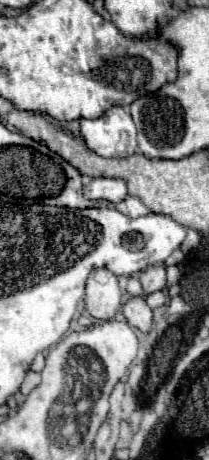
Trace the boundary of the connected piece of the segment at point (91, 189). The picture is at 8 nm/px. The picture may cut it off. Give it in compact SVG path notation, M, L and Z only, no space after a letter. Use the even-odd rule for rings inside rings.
M92 178L84 186L84 196L90 200L122 202L128 196L128 190L122 178Z

